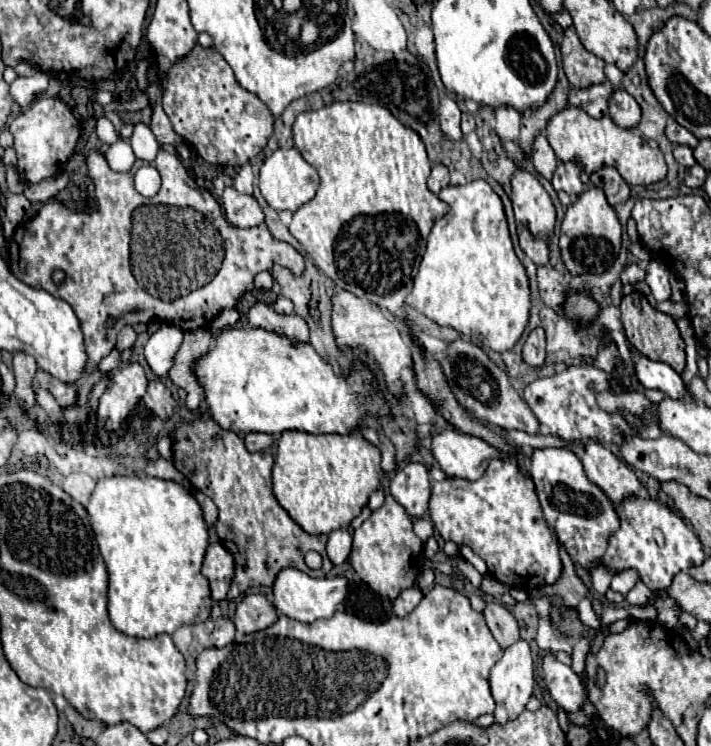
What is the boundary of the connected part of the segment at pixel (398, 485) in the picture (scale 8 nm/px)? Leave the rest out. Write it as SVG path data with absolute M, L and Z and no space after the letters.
M409 462L391 480L391 494L409 516L423 516L431 498L429 470L419 462Z

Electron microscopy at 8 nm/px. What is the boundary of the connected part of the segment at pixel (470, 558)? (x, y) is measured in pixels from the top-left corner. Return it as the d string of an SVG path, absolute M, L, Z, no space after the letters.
M461 546L461 556L463 556L467 562L471 562L481 574L487 574L487 566L485 566L485 562L483 562L477 554L473 554L473 550L469 550L467 546Z

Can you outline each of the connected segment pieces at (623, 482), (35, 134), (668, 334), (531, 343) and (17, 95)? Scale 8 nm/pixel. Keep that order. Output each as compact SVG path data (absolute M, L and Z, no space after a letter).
M585 442L581 462L585 466L587 478L595 482L615 504L635 496L641 488L635 470L619 460L611 450L603 448L599 442Z
M41 98L23 110L9 126L13 134L13 148L17 150L17 172L31 184L59 174L73 156L81 126L69 106L61 98Z
M633 292L629 296L625 296L621 300L621 322L625 326L625 334L631 346L635 346L641 354L645 354L649 360L657 360L657 362L665 362L669 364L677 374L681 374L685 370L685 344L683 338L677 330L675 320L669 314L661 314L657 312L649 300L639 294Z
M535 328L523 346L523 362L529 366L543 366L545 362L545 330L543 328Z
M38 71L31 78L21 78L17 76L15 82L11 84L11 96L19 106L29 106L35 98L39 98L49 85L48 74Z

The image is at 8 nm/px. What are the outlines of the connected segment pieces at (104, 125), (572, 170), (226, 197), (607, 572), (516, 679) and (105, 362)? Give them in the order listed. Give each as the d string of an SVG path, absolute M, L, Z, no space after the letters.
M105 116L97 120L97 136L99 136L101 142L107 142L107 144L113 144L113 142L119 140L117 130L113 128L113 124Z
M559 162L551 184L557 192L565 190L573 200L577 200L577 196L583 192L581 168L575 162Z
M227 186L223 190L223 210L225 210L225 220L231 226L243 230L259 226L265 220L259 202L249 194L237 192L233 186Z
M599 566L597 570L591 572L591 576L593 576L593 588L595 588L595 592L599 596L603 596L607 592L609 584L611 584L611 578L615 576L615 570L611 570L607 566Z
M519 638L515 644L511 644L509 648L505 648L503 658L493 666L491 670L491 694L495 698L495 722L505 724L509 718L517 718L517 714L521 714L521 710L525 710L525 704L529 702L531 694L533 694L533 656L531 656L531 648L529 644Z
M113 350L109 356L105 356L105 358L101 360L99 370L101 370L101 374L105 376L105 374L109 374L111 370L119 368L119 364L121 364L121 354L119 354L119 350Z

